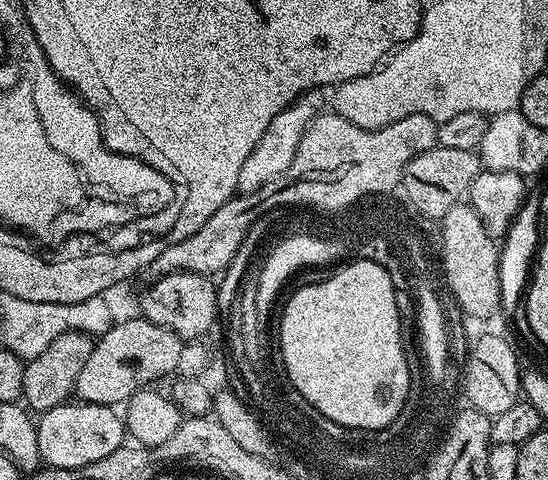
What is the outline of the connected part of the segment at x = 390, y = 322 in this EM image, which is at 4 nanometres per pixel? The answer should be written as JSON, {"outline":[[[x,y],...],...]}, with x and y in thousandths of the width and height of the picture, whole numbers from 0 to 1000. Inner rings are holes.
{"outline":[[[653,538],[653,548],[637,548],[624,565],[609,569],[602,581],[573,588],[566,598],[553,598],[538,608],[542,625],[536,640],[518,633],[513,648],[513,748],[520,754],[518,777],[524,790],[535,798],[546,815],[582,856],[593,863],[608,879],[626,890],[644,890],[655,896],[692,896],[714,883],[728,869],[730,854],[745,831],[746,769],[745,748],[739,742],[737,719],[732,713],[732,671],[735,648],[724,642],[724,617],[728,606],[715,590],[715,571],[701,556],[681,548],[673,540]]]}

